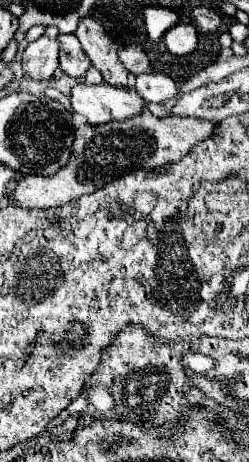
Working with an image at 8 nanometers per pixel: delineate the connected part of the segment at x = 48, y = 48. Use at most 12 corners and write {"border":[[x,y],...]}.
{"border":[[46,35],[22,53],[24,73],[50,79],[58,69],[58,41]]}

